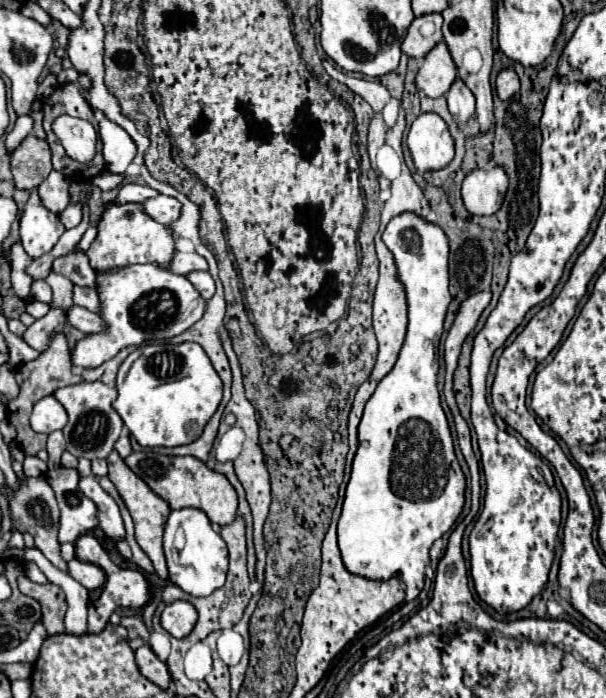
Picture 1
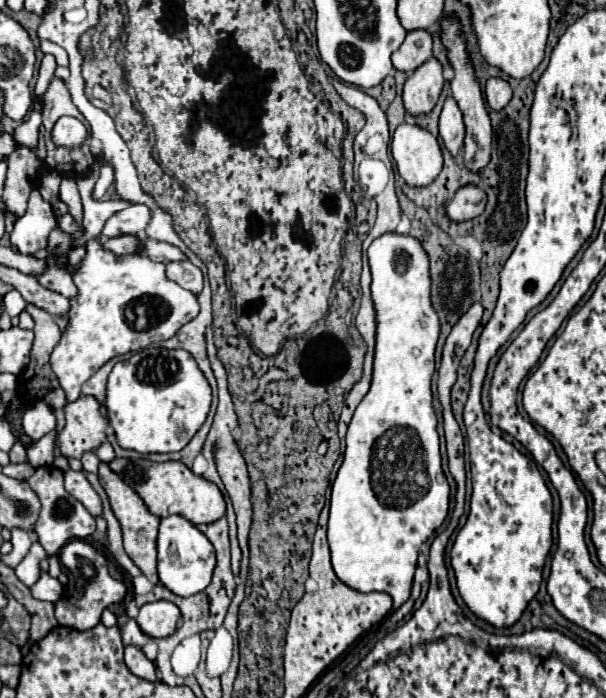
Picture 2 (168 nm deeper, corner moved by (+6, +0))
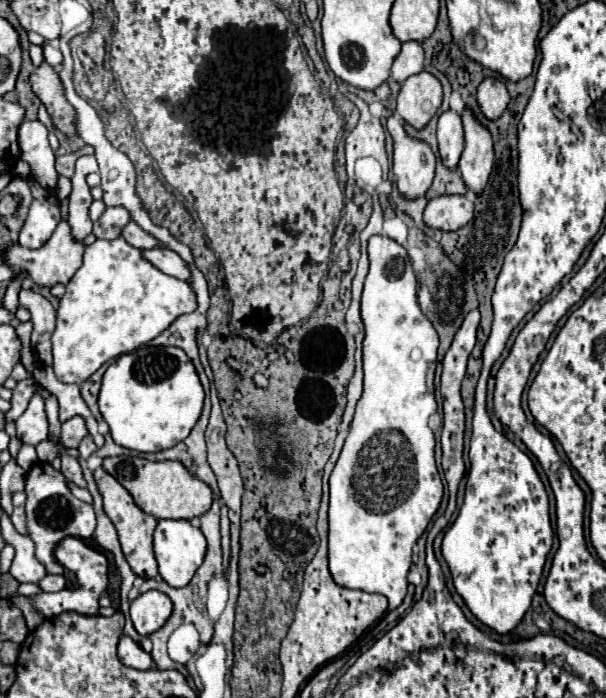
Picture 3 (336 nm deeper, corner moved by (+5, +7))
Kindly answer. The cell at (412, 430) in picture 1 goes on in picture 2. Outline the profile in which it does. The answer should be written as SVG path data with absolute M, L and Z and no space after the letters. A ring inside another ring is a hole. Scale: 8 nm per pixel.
M383 234L377 240L371 242L367 250L367 260L371 266L371 298L375 306L375 356L373 356L373 376L371 376L371 388L367 396L361 400L357 406L353 420L347 428L347 450L343 454L343 464L337 472L337 478L331 486L331 508L329 508L329 548L331 548L331 566L337 574L337 578L347 584L353 590L359 592L387 592L393 598L393 610L397 610L401 604L409 600L411 594L411 584L413 584L413 574L417 566L417 554L419 546L443 524L447 512L449 512L449 484L445 480L445 474L441 470L441 456L439 456L439 434L437 434L437 416L433 412L433 396L431 396L431 376L435 372L435 346L439 338L439 318L435 310L431 308L431 278L429 278L429 258L421 246L419 240L411 236L399 236L399 234Z

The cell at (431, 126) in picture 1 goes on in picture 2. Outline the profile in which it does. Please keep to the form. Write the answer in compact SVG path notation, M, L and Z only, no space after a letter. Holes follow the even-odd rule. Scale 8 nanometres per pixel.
M401 124L391 136L391 156L399 176L413 188L431 184L441 168L443 156L437 138L415 124Z

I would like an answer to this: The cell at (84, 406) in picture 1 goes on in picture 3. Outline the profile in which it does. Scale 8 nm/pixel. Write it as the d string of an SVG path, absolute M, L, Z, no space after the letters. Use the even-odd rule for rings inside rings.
M74 415L72 419L68 419L68 421L62 423L60 441L62 441L66 447L78 447L80 441L82 441L86 435L88 435L86 421L84 421L80 415Z

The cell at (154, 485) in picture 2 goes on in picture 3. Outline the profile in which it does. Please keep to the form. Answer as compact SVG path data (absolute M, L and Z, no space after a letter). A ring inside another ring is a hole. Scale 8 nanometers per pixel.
M106 457L102 465L134 497L140 509L156 519L192 519L204 515L212 505L212 489L192 475L180 461L148 461L144 457Z

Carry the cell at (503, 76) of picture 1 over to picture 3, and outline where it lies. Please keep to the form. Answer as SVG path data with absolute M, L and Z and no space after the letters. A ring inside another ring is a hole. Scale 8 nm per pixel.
M486 77L478 87L478 103L480 103L480 111L488 119L498 119L506 109L506 105L510 103L510 93L504 81L496 77Z

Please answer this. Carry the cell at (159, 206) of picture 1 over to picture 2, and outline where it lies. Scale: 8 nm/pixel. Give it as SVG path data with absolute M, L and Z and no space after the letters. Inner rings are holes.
M135 204L129 206L117 214L113 214L107 222L105 228L101 232L103 238L115 238L115 236L123 236L123 234L139 234L145 230L149 220L149 208L143 204Z

